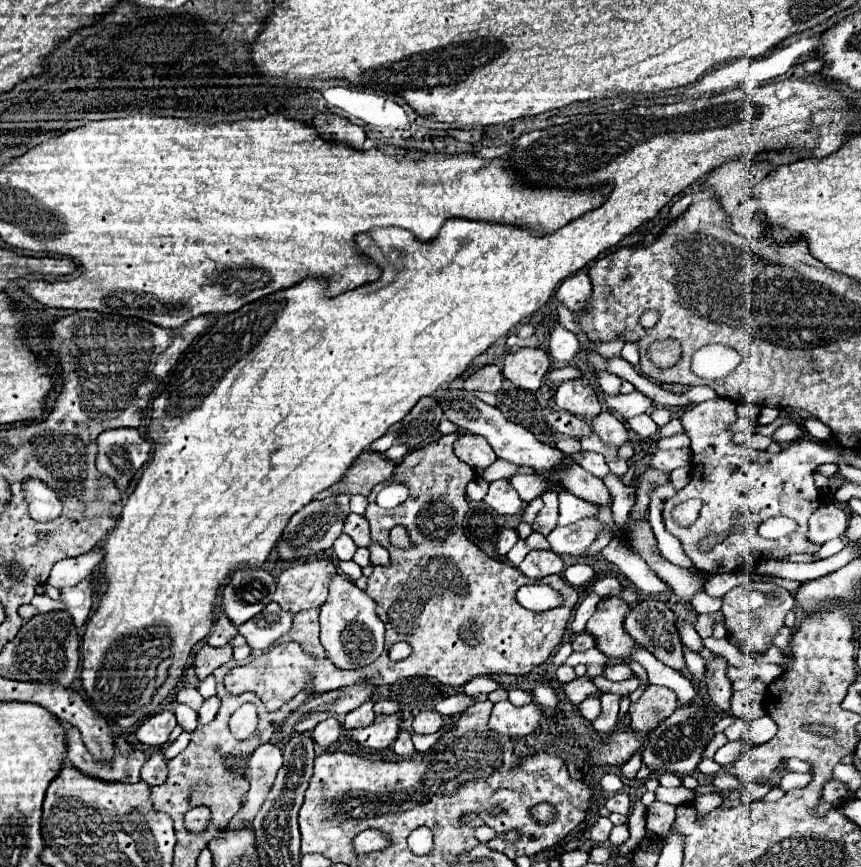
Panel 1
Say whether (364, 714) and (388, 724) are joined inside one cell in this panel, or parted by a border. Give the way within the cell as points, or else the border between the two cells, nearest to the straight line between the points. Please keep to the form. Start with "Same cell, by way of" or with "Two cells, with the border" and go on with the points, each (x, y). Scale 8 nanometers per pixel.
Two cells, with the border (344, 731), (352, 731), (363, 727), (368, 727), (375, 720), (376, 714)

